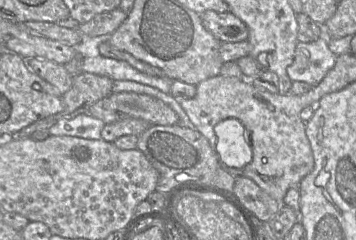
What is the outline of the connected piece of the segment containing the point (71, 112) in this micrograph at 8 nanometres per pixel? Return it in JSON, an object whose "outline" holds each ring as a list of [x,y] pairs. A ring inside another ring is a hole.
{"outline":[[[85,72],[73,76],[70,89],[62,94],[63,110],[34,122],[36,130],[48,130],[59,120],[87,113],[92,104],[112,93],[114,80],[109,77]]]}

